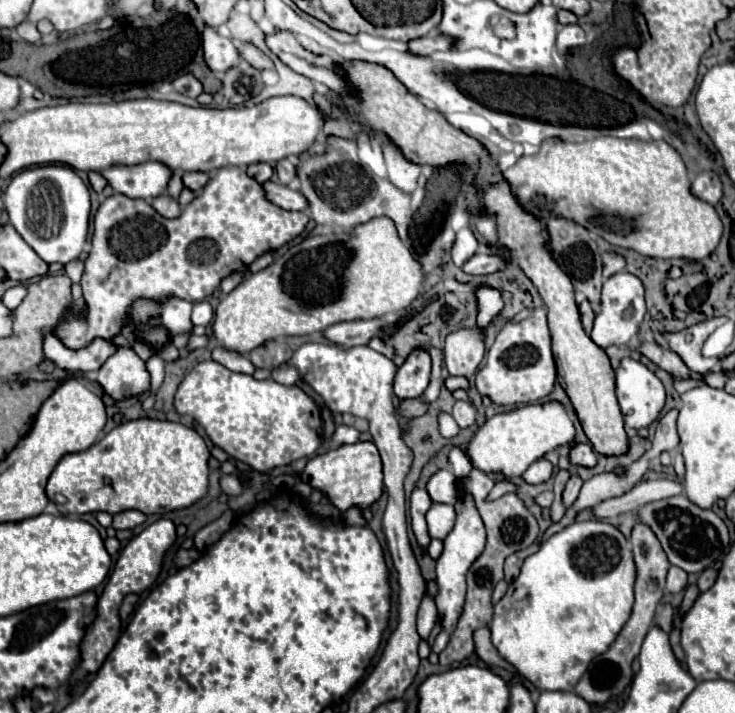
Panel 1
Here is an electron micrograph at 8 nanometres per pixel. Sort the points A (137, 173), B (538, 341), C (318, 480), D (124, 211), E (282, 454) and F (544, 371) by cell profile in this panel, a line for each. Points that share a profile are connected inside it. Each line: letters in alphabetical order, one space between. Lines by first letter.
A
B F
C
D
E

